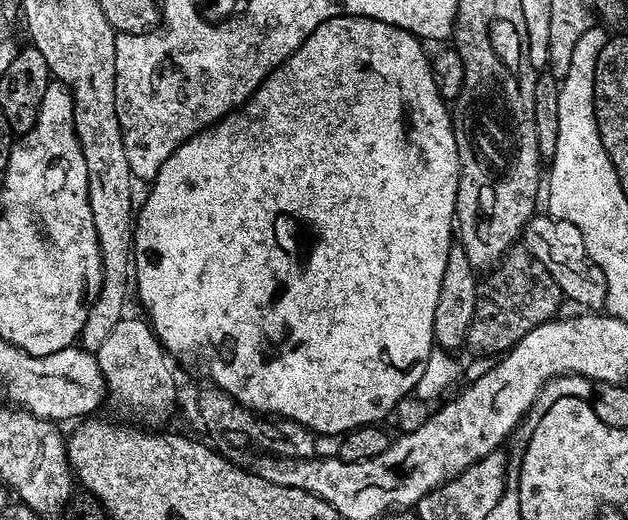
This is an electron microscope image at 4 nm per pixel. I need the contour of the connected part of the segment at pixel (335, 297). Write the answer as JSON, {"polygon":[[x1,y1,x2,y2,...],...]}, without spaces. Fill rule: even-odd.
{"polygon":[[338,16,329,18,309,38,305,38,303,45,292,54,283,64,274,70,259,83,259,88,242,106,223,116,215,124,202,128,193,134,159,167,155,179,150,181,151,193,143,205,138,205,137,215,133,220,133,288,139,291,139,300,143,303,146,319,155,331,155,337,167,351,168,357,180,369,188,368,204,381,215,387,225,390,238,404,256,414,274,414,284,420,297,422,301,427,321,435,343,436,352,432,354,428,365,428,378,425,388,415,394,413,395,407,401,401,408,399,414,393,421,374,425,371,429,354,435,344,433,334,433,310,437,310,437,294,441,294,441,277,445,275,445,258,449,258,449,250,453,246,453,225,455,224,455,203,459,189,459,155,455,141,455,127,451,124,451,112,448,101,444,100,435,81,431,69,429,52,425,49,424,41,412,32,401,30,389,22,374,20,368,16]]}

